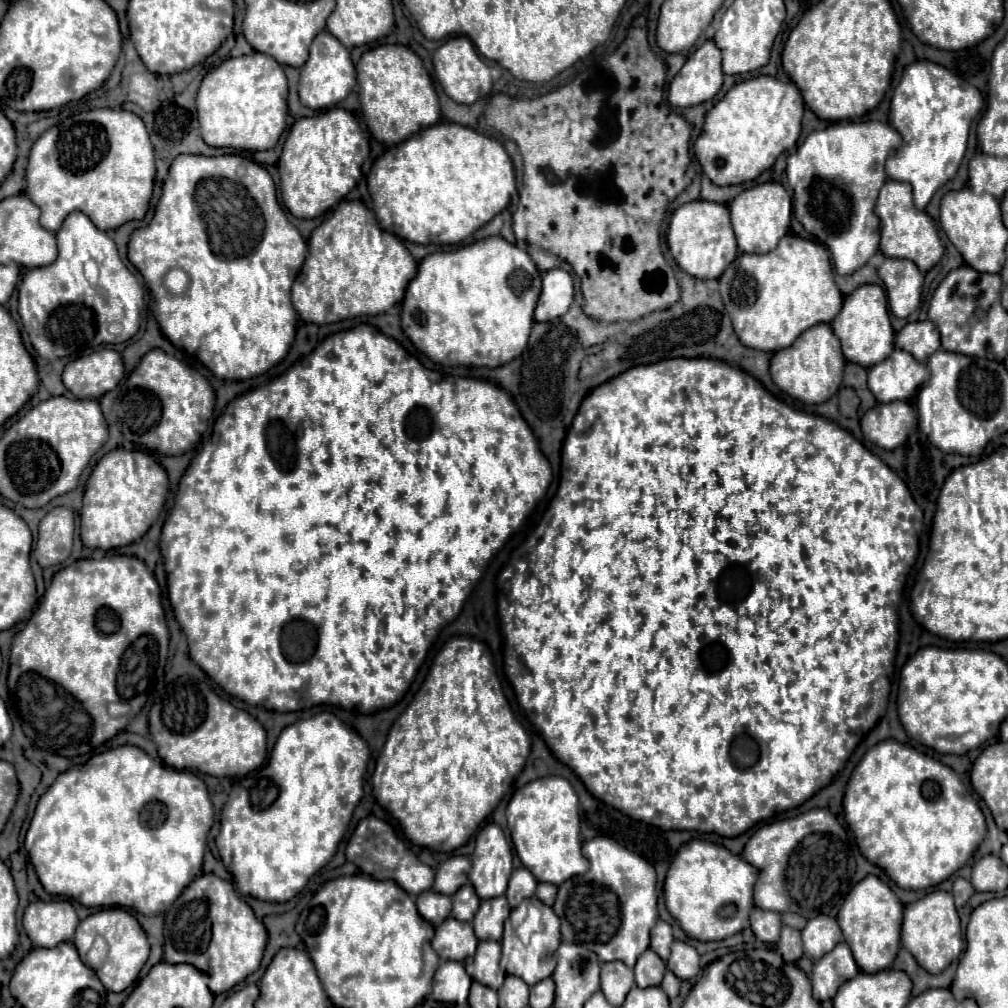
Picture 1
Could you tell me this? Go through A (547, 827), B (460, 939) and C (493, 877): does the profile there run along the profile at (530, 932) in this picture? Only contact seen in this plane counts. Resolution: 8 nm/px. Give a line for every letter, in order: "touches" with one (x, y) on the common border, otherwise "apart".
A: apart
B: apart
C: apart

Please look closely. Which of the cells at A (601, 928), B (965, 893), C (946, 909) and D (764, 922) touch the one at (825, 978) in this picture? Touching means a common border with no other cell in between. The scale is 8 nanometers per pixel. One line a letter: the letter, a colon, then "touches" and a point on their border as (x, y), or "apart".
A: apart
B: apart
C: apart
D: apart

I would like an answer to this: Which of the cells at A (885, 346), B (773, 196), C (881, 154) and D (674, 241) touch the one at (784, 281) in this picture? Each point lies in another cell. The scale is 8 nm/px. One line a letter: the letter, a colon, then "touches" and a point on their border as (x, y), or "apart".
A: touches (839, 311)
B: touches (767, 251)
C: touches (829, 254)
D: touches (729, 265)

